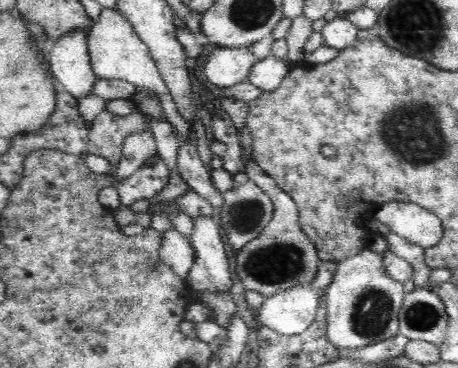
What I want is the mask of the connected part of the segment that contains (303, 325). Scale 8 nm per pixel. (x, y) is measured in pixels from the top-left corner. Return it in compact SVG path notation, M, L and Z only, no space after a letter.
M320 261L312 282L306 282L306 285L292 286L288 290L281 290L274 296L265 297L255 318L260 325L267 326L281 335L292 336L304 332L314 322L317 315L316 310L318 310L321 302L326 299L326 291L333 280L336 269L336 262Z

